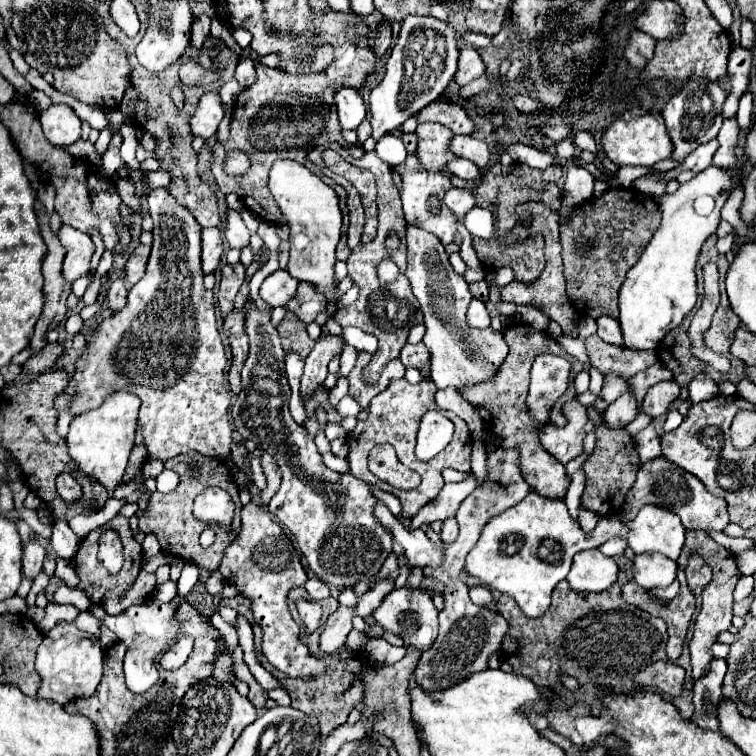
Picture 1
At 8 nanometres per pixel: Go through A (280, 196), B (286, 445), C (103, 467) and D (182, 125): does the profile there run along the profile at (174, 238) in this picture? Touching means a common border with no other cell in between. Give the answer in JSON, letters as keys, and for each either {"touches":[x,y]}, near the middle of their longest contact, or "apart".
{"A":"apart","B":{"touches":[230,413]},"C":{"touches":[109,395]},"D":{"touches":[190,212]}}

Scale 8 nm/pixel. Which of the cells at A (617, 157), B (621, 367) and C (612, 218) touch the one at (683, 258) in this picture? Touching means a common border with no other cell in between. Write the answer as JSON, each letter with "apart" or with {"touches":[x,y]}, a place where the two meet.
{"A":"apart","B":{"touches":[637,349]},"C":{"touches":[639,257]}}

